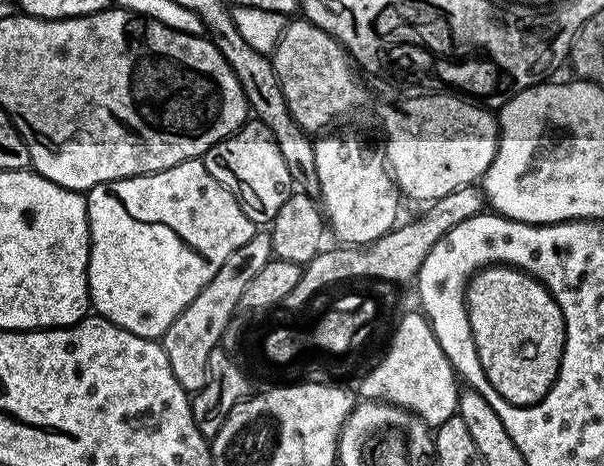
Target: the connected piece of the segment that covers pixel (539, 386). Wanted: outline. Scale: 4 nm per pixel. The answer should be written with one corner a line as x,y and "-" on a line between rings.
486,267
470,275
467,303
473,315
469,321
475,333
476,346
479,347
483,375
488,377
492,387
510,403
517,407
531,407
547,395
555,383
562,364
563,347
566,344
566,322
555,298
537,278
515,267
501,269

